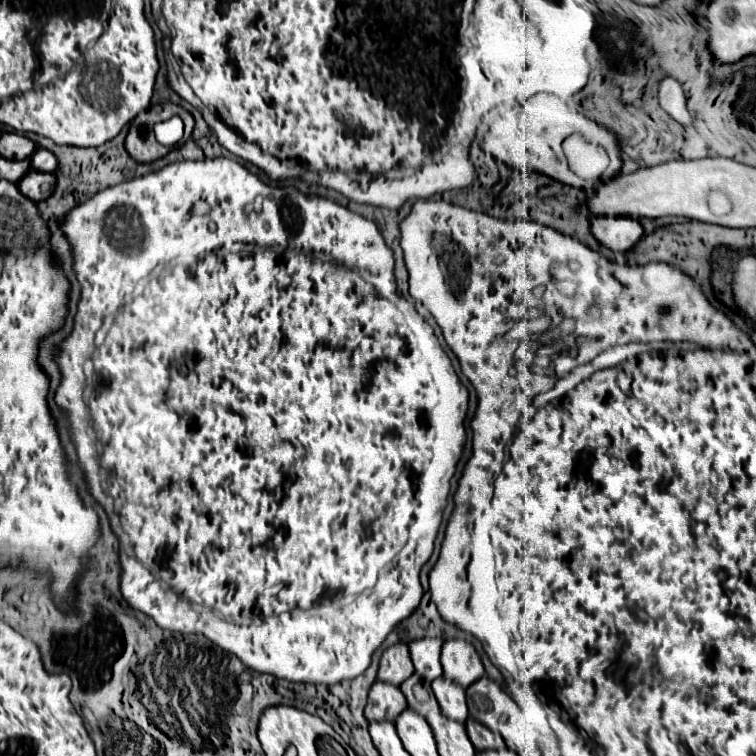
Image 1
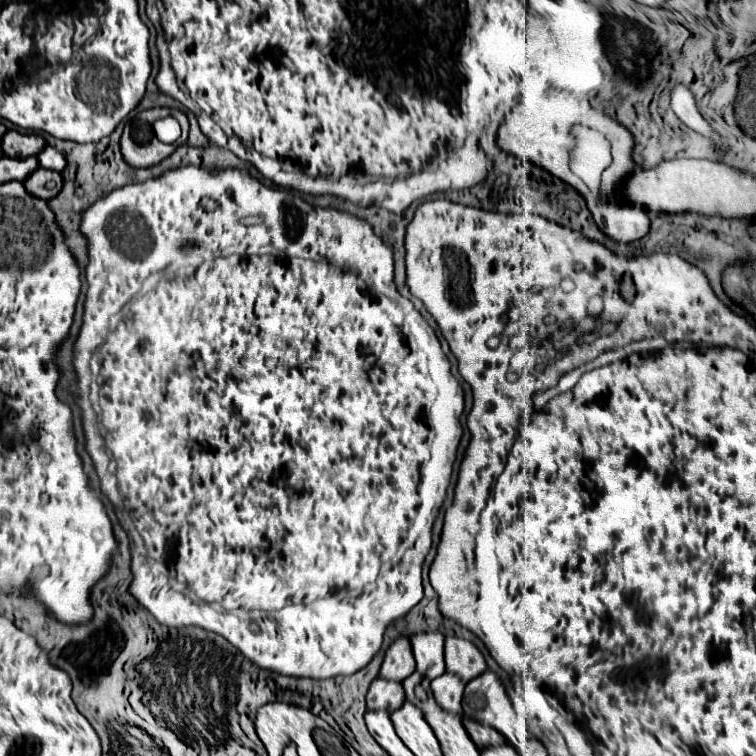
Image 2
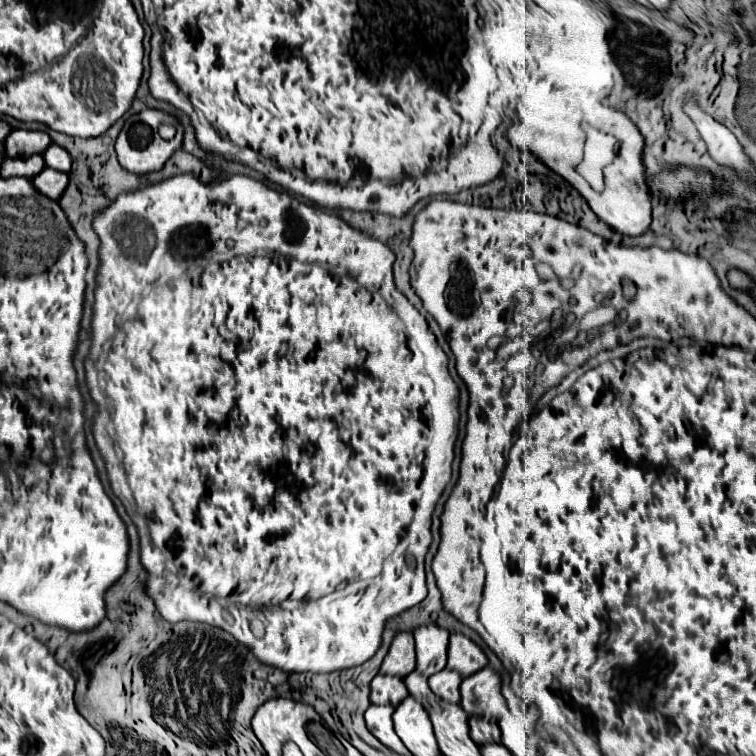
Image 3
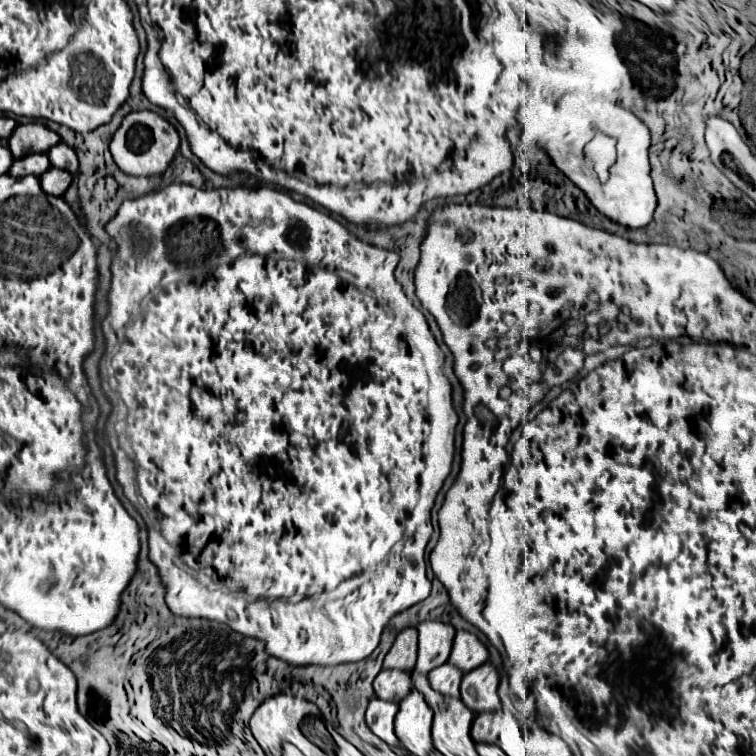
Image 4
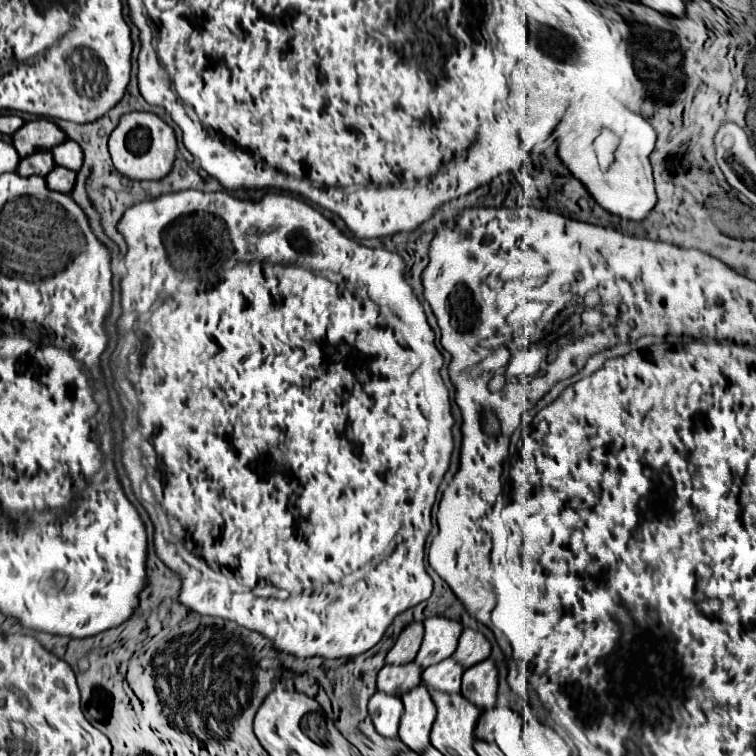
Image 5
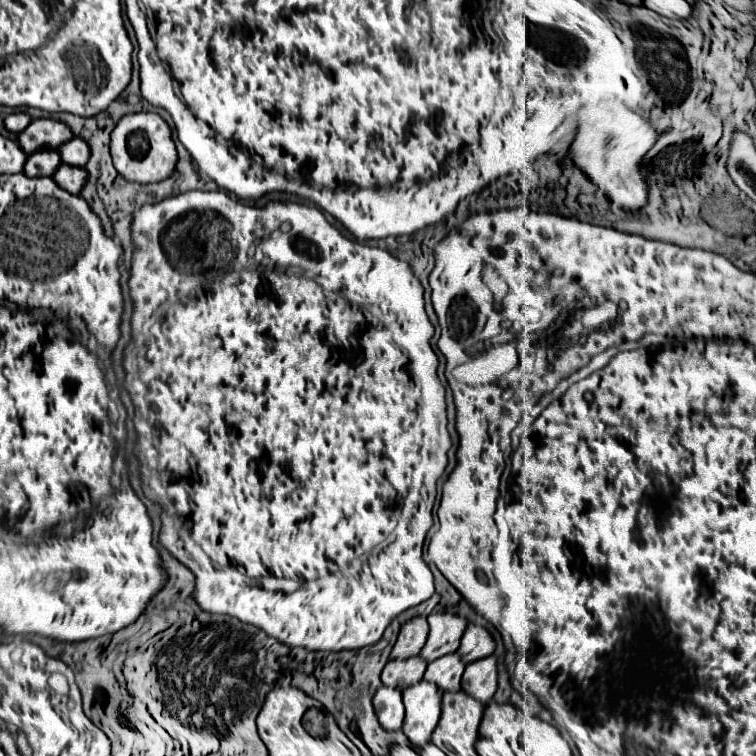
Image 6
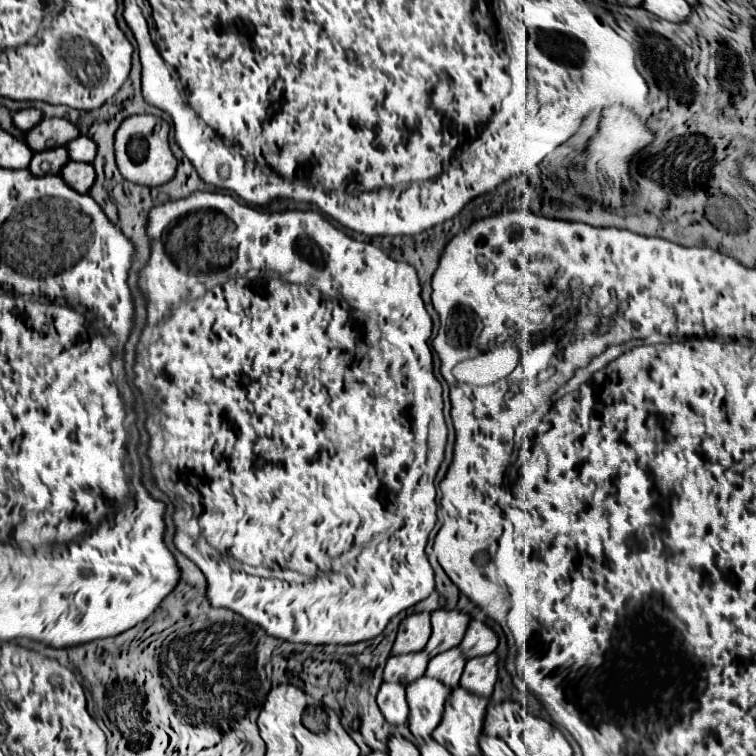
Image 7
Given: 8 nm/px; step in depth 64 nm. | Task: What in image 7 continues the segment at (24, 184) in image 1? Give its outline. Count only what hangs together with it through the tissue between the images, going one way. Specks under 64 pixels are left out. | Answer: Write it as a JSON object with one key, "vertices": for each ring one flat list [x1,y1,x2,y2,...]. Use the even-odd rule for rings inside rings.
{"vertices":[[68,162,62,170,60,170,62,180,76,190,78,194,86,194,90,190,90,186,94,184,94,168,92,164,78,164,78,162]]}

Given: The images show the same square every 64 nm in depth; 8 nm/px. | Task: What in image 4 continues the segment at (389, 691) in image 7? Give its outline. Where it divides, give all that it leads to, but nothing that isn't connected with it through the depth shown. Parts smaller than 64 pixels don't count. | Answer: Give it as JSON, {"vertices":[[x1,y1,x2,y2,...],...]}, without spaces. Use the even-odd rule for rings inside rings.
{"vertices":[[376,698,370,700,370,706,366,710,368,728,390,746,400,746,400,740,396,738,394,728,392,728,396,712,398,712,398,704,376,700]]}

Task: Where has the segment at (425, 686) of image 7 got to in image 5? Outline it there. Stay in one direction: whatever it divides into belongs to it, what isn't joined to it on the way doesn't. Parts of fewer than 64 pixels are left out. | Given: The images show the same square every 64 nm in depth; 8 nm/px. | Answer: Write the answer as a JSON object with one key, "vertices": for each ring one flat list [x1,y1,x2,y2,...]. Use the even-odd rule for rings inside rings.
{"vertices":[[416,686,404,694,402,704,404,714,400,716,398,736,410,750,422,754,430,746,430,728,436,718,436,708,424,686]]}

